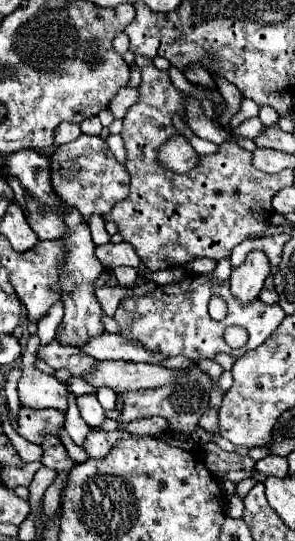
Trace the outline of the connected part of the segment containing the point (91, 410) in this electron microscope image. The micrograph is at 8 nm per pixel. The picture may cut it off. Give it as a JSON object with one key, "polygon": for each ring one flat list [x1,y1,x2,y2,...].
{"polygon":[[83,394,77,396,77,408,81,418,89,424,89,426,99,426,105,420,105,410,101,408,99,400,95,394]]}

